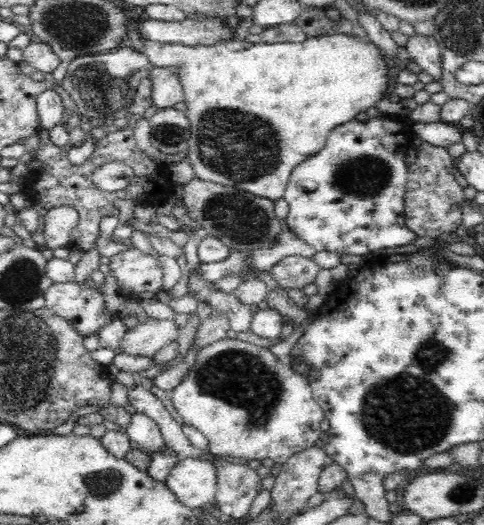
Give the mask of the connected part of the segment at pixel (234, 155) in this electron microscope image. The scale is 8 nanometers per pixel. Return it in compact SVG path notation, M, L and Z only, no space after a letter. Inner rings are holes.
M335 33L335 35L323 35L323 37L311 37L301 43L263 43L249 42L245 38L235 38L226 42L213 45L188 46L179 43L165 43L151 39L142 39L144 42L144 53L155 67L174 67L177 77L181 80L183 87L184 102L187 110L186 116L190 121L191 137L188 141L187 159L195 171L195 178L215 182L225 186L231 186L241 191L254 193L257 197L267 197L273 201L284 199L289 175L293 173L295 165L305 161L305 158L319 153L327 141L328 134L337 126L343 125L355 119L359 111L366 111L374 107L379 99L387 95L387 83L389 83L388 58L380 52L380 49L368 38L355 37L347 33Z

